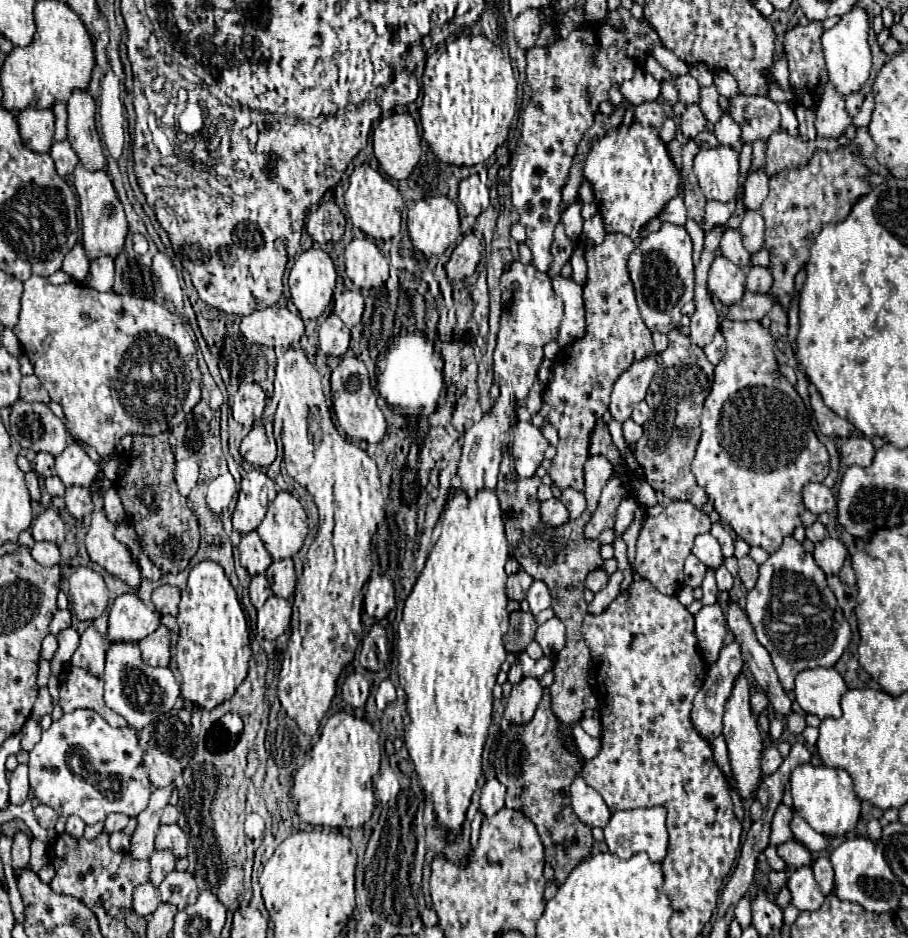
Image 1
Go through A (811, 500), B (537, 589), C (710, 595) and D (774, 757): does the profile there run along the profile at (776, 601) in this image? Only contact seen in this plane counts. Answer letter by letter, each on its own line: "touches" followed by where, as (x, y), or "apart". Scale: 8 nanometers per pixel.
A: apart
B: apart
C: apart
D: apart

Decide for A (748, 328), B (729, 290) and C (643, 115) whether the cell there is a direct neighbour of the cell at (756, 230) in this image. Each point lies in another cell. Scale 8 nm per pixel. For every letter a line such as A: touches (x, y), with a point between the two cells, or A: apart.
A: apart
B: apart
C: apart

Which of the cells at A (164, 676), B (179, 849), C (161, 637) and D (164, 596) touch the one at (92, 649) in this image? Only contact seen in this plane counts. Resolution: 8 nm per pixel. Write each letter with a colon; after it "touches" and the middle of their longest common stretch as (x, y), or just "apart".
A: touches (105, 659)
B: apart
C: apart
D: apart

